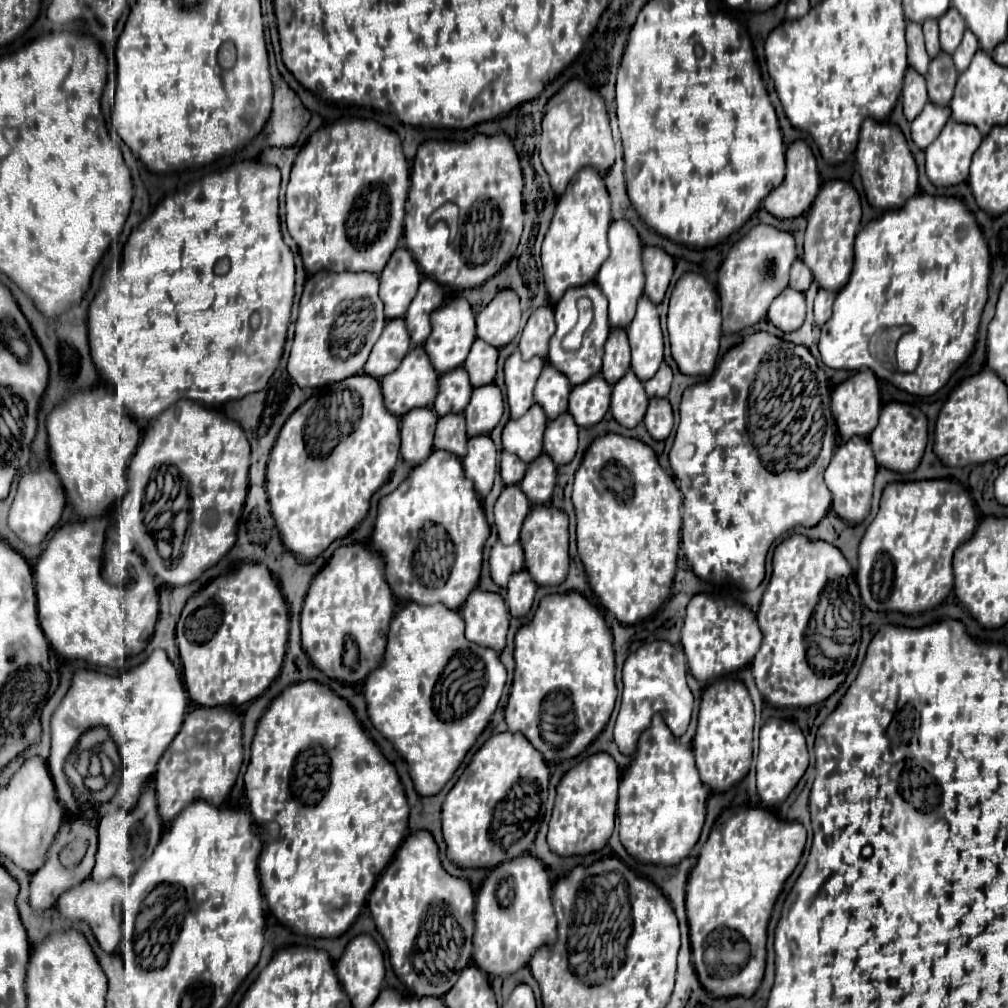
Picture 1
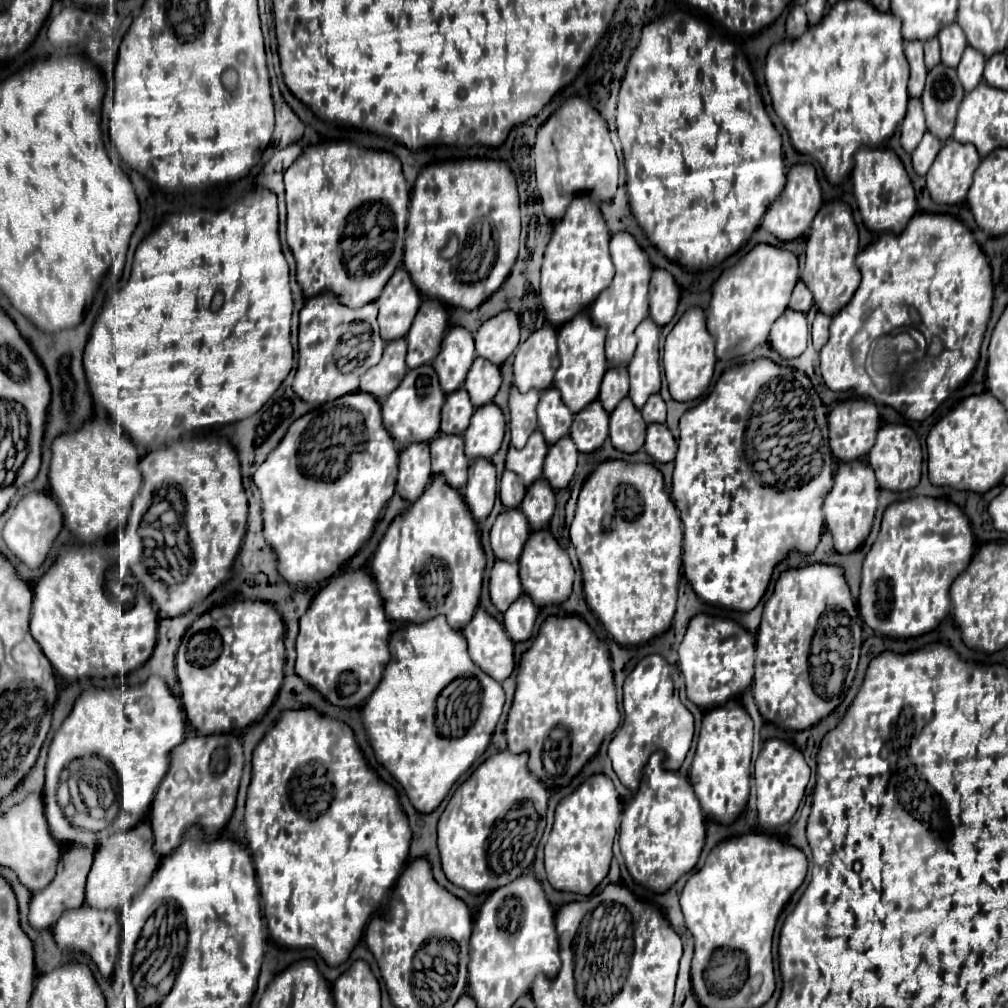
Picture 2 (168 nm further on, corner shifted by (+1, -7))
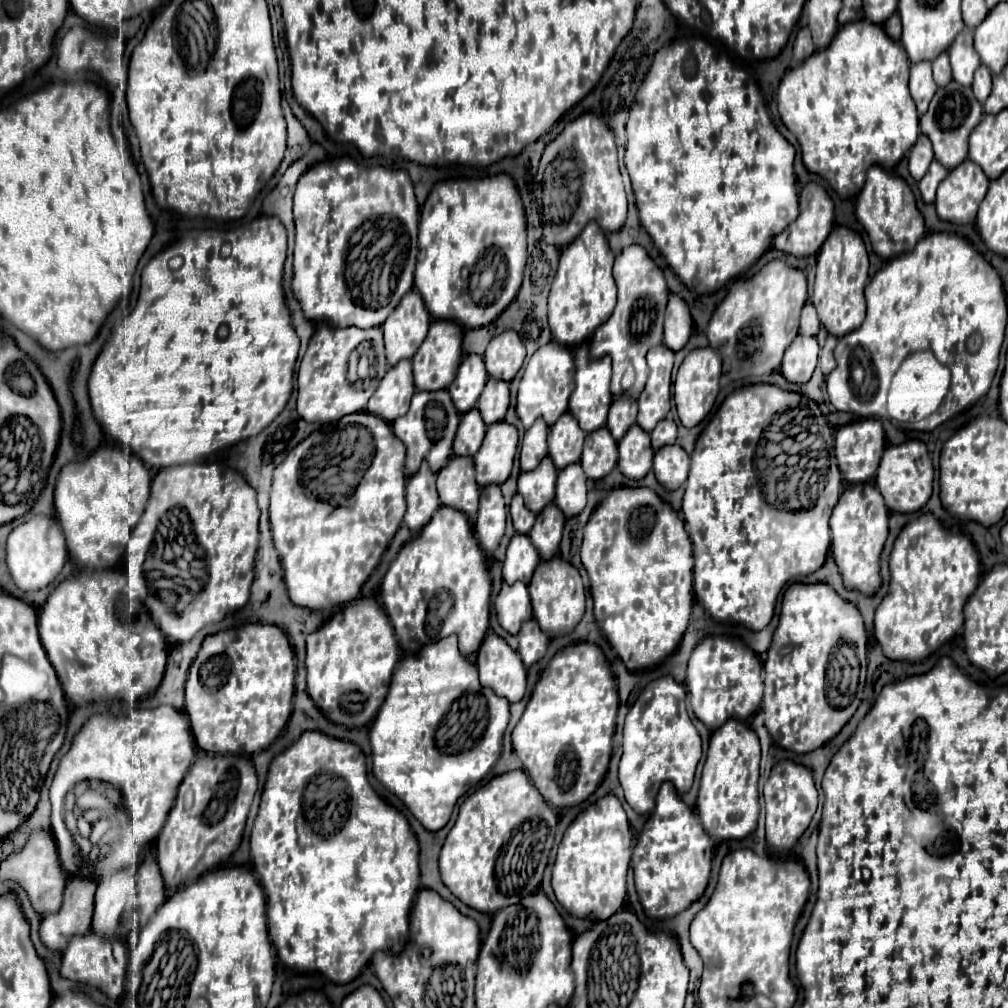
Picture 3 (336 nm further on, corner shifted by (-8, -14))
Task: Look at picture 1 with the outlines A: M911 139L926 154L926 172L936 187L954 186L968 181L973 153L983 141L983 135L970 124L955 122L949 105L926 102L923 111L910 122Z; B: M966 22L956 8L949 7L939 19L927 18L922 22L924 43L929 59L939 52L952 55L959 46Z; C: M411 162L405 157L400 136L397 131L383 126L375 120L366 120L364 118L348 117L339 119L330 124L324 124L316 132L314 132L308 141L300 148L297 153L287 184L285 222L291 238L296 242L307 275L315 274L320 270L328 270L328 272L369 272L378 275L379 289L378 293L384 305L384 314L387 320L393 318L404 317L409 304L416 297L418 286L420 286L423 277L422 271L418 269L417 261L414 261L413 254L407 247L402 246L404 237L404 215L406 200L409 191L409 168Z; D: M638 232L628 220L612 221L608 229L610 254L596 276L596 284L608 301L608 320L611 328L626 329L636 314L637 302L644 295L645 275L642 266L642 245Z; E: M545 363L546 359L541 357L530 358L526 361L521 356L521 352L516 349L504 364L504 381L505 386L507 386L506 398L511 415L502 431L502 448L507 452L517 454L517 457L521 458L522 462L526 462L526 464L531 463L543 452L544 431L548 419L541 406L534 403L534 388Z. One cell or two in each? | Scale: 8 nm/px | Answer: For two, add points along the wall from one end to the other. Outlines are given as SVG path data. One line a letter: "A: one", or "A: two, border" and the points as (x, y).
A: two, border (950, 116), (937, 134), (924, 151)
B: two, border (938, 19), (939, 46), (942, 50)
C: two, border (401, 245), (388, 257), (377, 274)
D: one
E: two, border (534, 403), (519, 417), (510, 418)

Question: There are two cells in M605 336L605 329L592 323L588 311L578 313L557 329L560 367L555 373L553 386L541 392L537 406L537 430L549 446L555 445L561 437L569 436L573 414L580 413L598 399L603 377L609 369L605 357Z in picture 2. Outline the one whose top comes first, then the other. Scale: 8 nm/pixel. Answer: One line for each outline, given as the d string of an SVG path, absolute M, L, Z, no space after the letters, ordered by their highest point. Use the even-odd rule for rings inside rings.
M588 311L578 313L557 329L560 367L555 373L553 387L560 391L562 401L573 414L580 413L598 399L603 377L609 369L605 357L605 336L605 329L592 323Z
M556 387L541 392L537 406L537 430L540 430L546 444L555 445L561 437L569 436L573 413L561 399Z

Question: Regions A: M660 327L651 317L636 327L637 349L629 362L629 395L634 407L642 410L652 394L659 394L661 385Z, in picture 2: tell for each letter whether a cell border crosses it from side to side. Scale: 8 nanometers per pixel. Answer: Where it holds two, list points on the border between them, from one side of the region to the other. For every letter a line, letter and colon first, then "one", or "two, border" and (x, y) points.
A: one

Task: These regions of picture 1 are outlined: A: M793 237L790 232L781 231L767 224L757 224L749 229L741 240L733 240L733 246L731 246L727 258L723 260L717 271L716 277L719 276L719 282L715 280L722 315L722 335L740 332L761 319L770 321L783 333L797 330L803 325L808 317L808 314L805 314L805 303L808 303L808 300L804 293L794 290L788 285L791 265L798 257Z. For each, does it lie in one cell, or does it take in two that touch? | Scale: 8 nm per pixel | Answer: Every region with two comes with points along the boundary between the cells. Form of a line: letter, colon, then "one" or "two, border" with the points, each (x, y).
A: two, border (788, 285), (769, 304), (766, 318)

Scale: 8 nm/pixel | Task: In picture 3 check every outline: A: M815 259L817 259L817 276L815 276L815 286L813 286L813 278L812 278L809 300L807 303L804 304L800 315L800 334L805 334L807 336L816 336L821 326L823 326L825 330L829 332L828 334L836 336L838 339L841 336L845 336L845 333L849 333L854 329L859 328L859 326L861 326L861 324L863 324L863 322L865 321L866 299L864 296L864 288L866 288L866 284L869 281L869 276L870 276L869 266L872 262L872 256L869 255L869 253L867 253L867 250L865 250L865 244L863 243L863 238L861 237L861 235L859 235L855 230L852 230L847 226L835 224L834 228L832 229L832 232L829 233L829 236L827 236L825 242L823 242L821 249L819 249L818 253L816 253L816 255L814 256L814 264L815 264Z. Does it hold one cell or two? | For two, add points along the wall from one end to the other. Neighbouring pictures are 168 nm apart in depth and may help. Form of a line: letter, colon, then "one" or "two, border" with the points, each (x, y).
A: two, border (809, 299), (816, 312), (822, 325)

